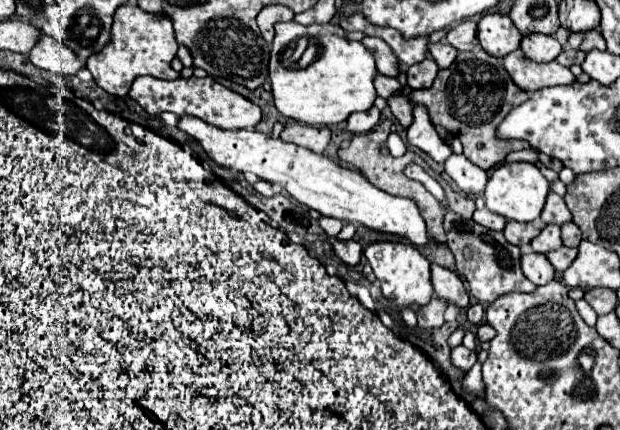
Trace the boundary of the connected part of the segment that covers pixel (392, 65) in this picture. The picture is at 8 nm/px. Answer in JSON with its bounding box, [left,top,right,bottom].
[363,37,401,77]

